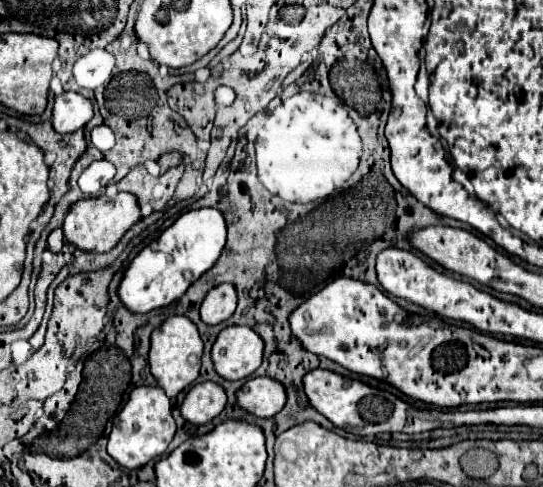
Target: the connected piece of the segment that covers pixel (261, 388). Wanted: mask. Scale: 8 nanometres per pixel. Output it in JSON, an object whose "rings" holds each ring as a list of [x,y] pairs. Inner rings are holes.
{"rings":[[[253,377],[243,383],[235,393],[239,409],[259,417],[269,419],[277,415],[285,405],[285,387],[267,377]]]}

